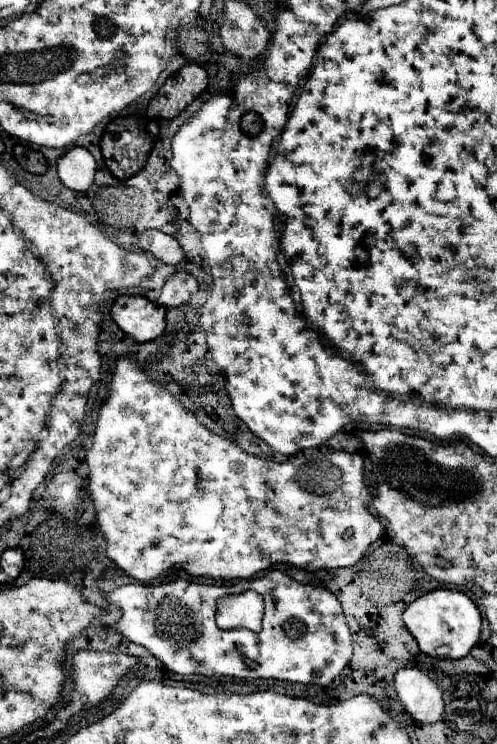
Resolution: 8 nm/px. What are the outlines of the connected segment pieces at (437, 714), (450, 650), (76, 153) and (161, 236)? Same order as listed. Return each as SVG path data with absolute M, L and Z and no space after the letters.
M403 668L395 674L395 692L415 722L435 724L441 720L443 694L439 686L417 668Z
M433 590L417 600L413 600L405 612L403 622L417 640L423 654L433 658L465 658L479 640L481 632L481 612L475 602L457 590Z
M83 146L71 148L57 162L59 180L67 188L71 188L75 192L87 192L93 186L93 182L95 182L95 170L97 170L95 158Z
M145 230L139 234L139 248L149 250L155 258L159 258L165 264L179 264L183 260L183 250L179 242L161 232L161 230Z

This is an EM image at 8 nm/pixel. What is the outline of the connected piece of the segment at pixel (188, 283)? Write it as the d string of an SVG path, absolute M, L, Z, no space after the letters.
M177 270L163 286L157 304L161 306L181 306L187 304L189 298L197 292L197 280L187 270Z

